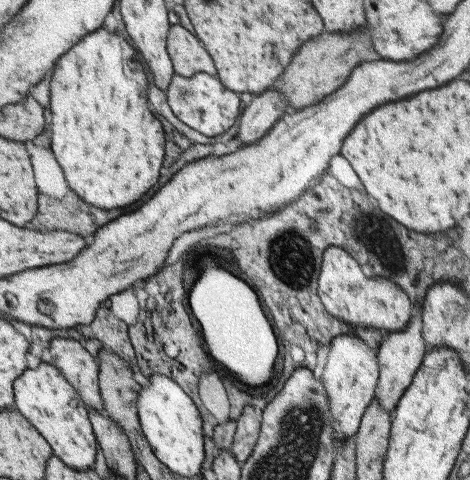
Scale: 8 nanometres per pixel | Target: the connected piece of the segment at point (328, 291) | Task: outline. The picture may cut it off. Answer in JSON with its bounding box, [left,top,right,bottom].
[316,246,410,333]

